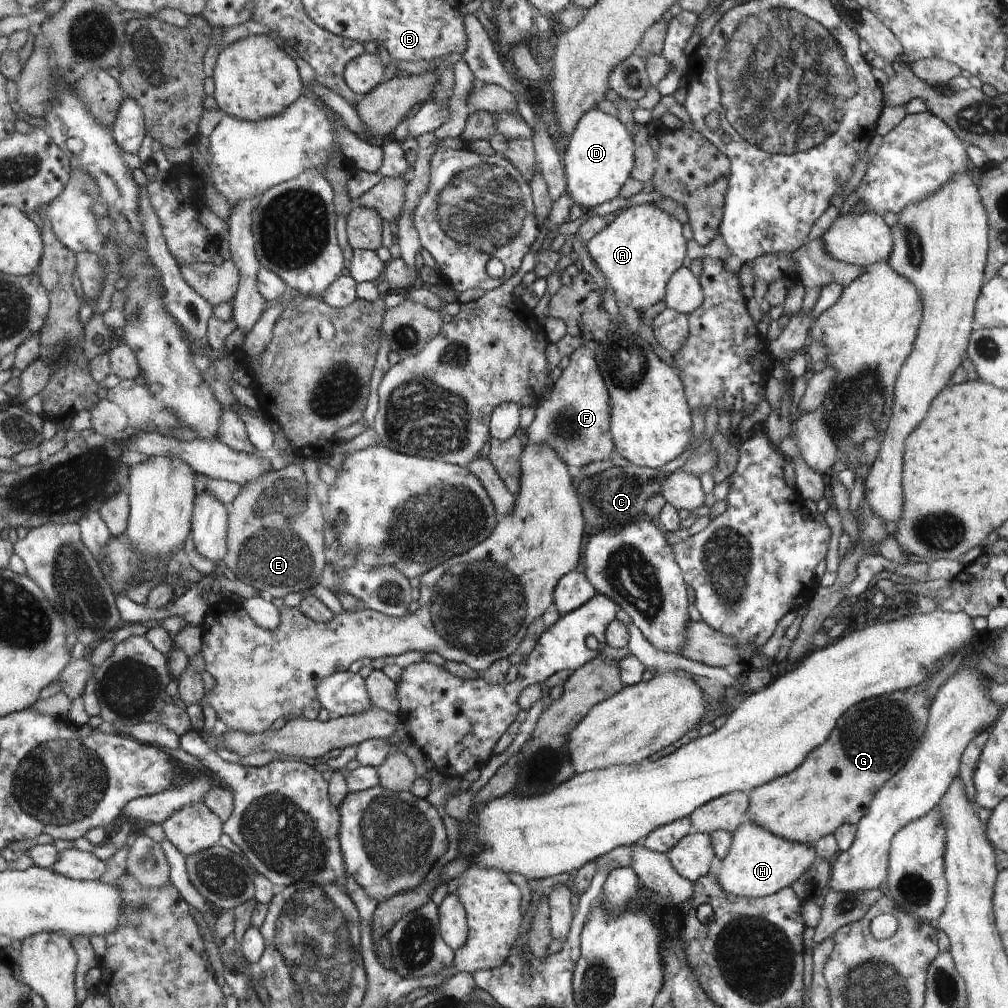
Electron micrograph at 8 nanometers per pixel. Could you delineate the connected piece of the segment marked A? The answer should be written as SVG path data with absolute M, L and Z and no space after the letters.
M654 203L636 204L616 213L608 226L587 242L586 252L610 284L616 304L632 307L642 315L651 306L665 300L669 280L682 266L682 258L686 254L686 240L682 236L682 224L676 217L662 212Z

